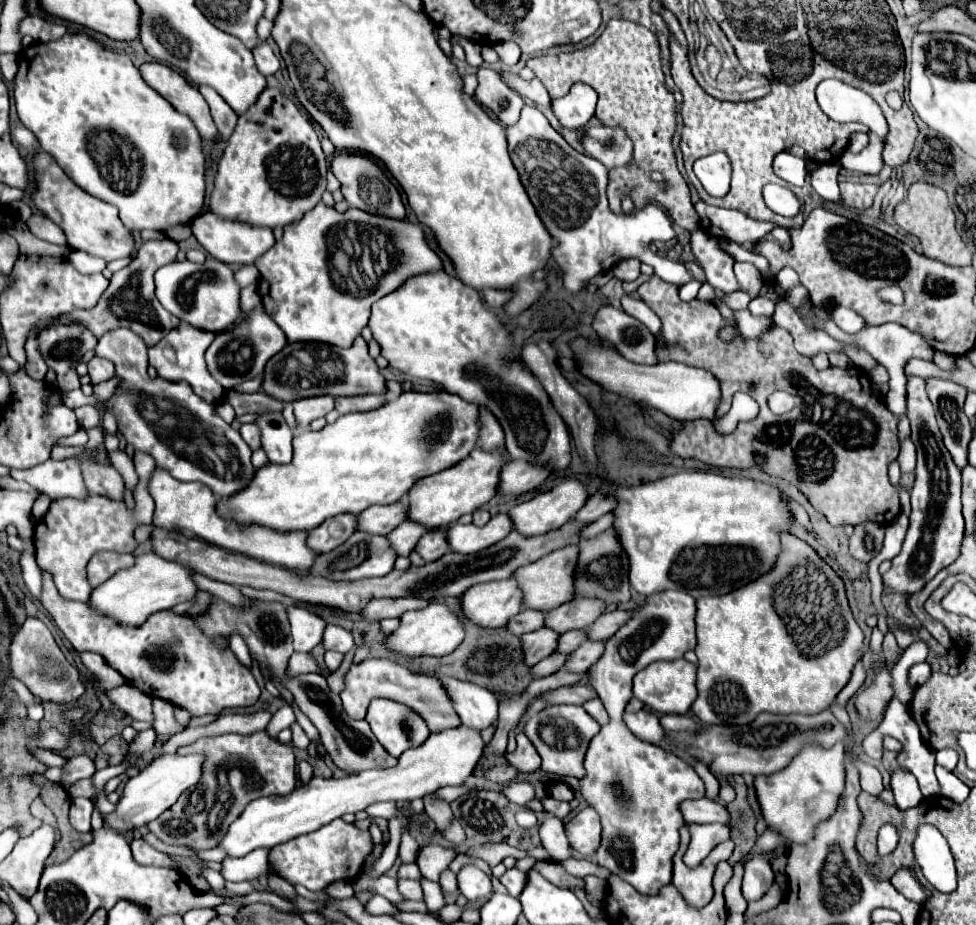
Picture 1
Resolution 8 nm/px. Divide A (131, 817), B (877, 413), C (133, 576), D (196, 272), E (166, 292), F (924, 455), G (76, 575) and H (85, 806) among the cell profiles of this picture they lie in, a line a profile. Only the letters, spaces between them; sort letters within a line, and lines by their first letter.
A
B
C
D E
F
G
H

